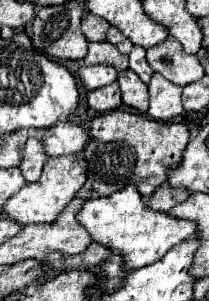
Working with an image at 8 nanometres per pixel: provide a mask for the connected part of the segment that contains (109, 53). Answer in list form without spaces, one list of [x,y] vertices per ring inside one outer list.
[[[89,42],[89,54],[83,58],[87,66],[91,64],[111,64],[117,70],[127,68],[127,56],[121,54],[111,42]]]

